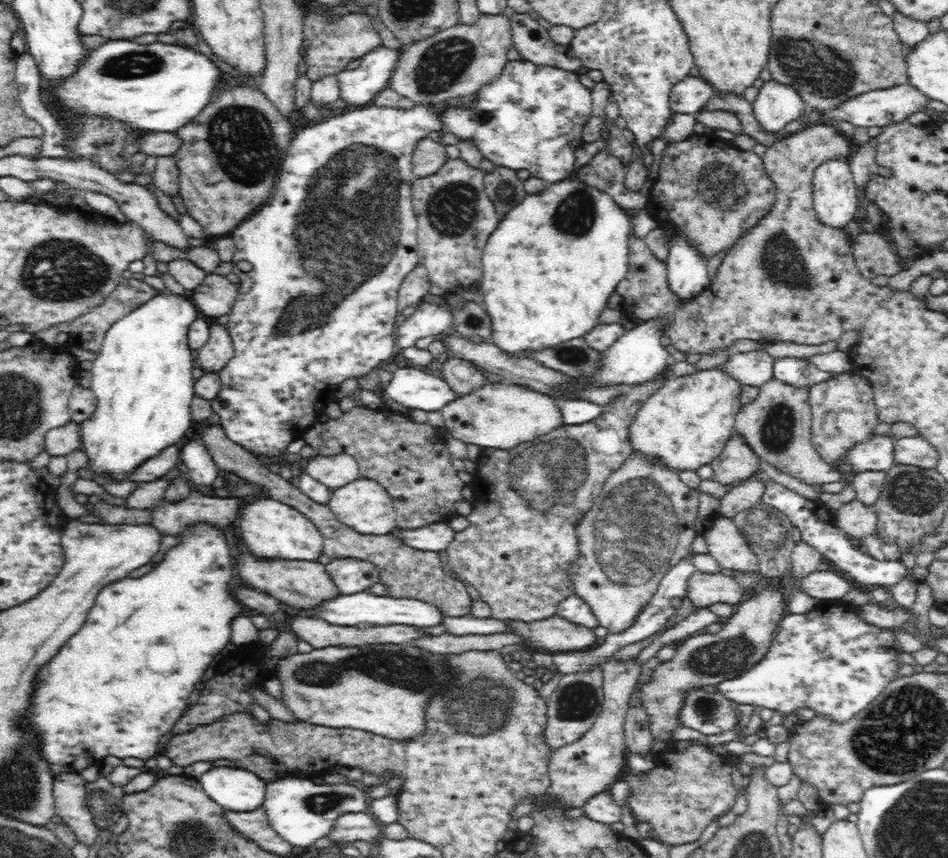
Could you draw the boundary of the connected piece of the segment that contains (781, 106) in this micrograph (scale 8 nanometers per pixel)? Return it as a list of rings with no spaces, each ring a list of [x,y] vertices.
[[[773,79],[764,83],[753,102],[755,117],[766,132],[784,133],[784,126],[808,109],[793,86]]]

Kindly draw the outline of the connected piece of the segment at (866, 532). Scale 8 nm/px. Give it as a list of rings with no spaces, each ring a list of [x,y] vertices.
[[[854,499],[836,511],[834,524],[850,538],[864,538],[875,532],[877,516],[868,505]]]

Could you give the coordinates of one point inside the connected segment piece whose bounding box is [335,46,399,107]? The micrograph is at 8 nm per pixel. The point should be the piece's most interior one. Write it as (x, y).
(358, 86)

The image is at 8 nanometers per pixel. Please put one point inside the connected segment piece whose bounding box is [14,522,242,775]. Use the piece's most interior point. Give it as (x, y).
(123, 682)

